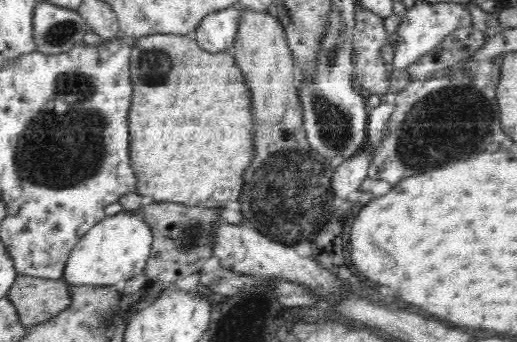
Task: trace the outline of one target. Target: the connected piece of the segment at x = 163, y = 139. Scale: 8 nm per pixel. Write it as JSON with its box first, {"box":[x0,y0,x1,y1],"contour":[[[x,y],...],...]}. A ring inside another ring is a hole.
{"box":[128,34,256,208],"contour":[[[152,34],[136,39],[134,47],[131,48],[131,83],[133,95],[131,98],[131,108],[128,115],[131,138],[130,155],[131,166],[138,178],[136,192],[142,196],[150,196],[154,202],[176,202],[186,203],[188,206],[202,206],[204,208],[226,207],[230,201],[236,201],[239,194],[243,192],[244,174],[247,166],[254,160],[256,146],[254,143],[255,124],[254,103],[250,87],[247,86],[245,75],[236,63],[232,51],[224,50],[210,52],[202,50],[197,40],[191,35],[182,34]]]}

